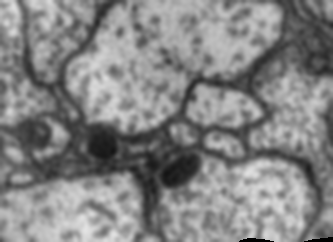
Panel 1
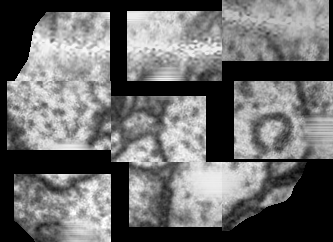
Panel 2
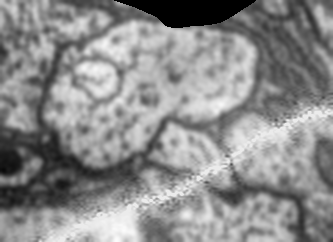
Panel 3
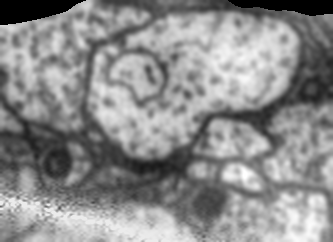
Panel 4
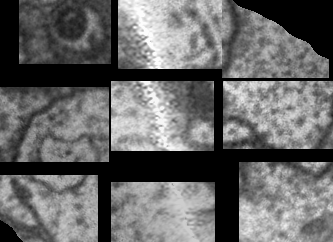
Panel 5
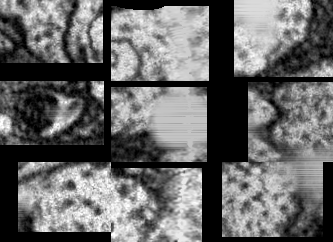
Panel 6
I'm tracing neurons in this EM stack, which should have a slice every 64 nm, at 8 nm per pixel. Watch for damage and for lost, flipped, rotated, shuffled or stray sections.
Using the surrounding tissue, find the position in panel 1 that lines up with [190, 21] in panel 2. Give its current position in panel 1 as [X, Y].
[88, 175]

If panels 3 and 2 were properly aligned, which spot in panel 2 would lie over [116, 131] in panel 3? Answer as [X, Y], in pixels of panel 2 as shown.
[193, 130]

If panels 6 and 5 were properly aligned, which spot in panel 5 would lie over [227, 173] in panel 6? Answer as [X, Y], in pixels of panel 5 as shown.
[254, 113]

